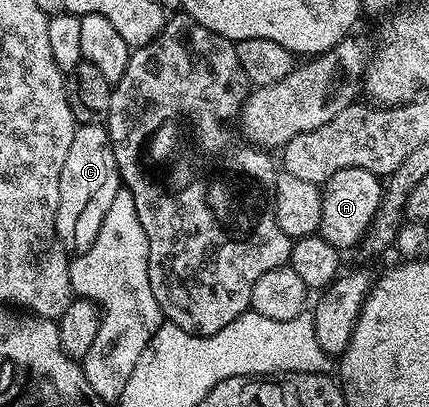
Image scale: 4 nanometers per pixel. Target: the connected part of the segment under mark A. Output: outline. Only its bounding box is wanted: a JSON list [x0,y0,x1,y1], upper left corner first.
[318,167,384,251]

